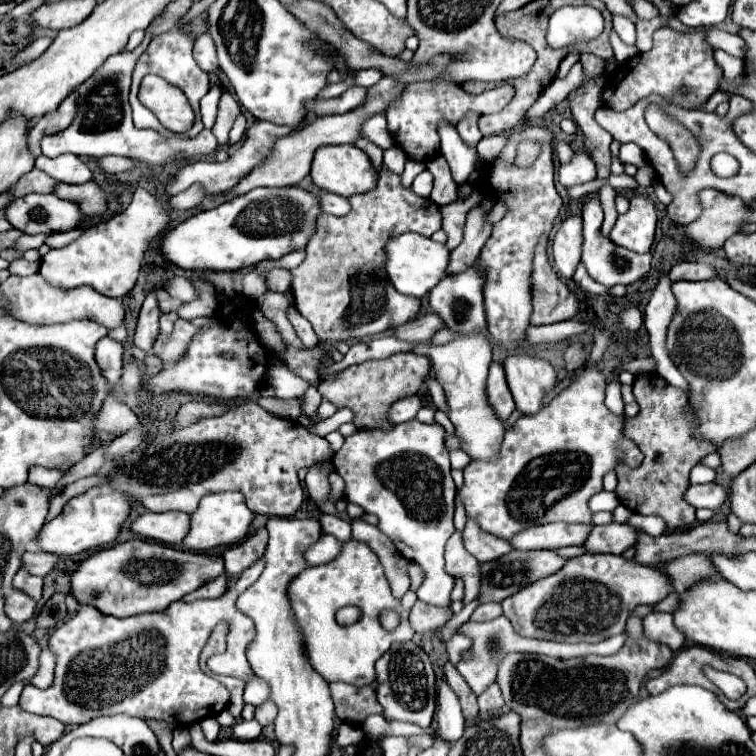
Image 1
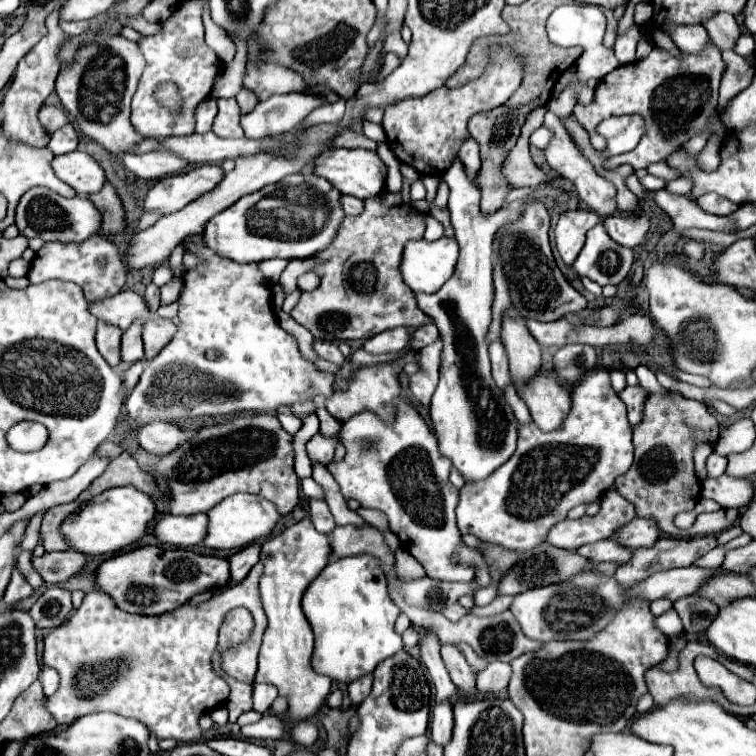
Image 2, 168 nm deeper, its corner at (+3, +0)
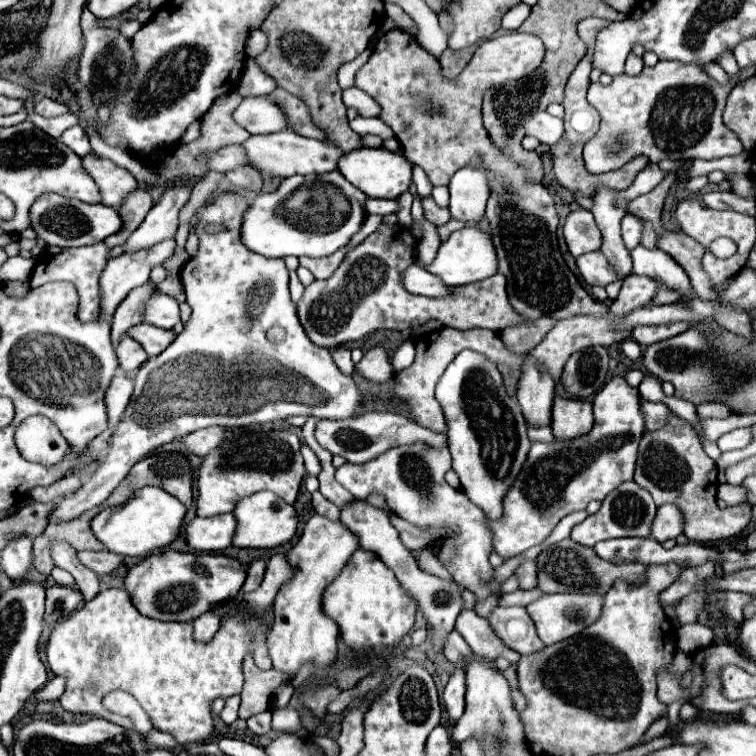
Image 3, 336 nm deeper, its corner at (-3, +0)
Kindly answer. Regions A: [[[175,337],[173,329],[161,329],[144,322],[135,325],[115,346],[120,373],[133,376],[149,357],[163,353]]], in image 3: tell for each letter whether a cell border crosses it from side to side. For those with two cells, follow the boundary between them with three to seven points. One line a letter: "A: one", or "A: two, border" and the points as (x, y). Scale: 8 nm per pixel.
A: two, border (126, 334), (134, 339), (149, 356)

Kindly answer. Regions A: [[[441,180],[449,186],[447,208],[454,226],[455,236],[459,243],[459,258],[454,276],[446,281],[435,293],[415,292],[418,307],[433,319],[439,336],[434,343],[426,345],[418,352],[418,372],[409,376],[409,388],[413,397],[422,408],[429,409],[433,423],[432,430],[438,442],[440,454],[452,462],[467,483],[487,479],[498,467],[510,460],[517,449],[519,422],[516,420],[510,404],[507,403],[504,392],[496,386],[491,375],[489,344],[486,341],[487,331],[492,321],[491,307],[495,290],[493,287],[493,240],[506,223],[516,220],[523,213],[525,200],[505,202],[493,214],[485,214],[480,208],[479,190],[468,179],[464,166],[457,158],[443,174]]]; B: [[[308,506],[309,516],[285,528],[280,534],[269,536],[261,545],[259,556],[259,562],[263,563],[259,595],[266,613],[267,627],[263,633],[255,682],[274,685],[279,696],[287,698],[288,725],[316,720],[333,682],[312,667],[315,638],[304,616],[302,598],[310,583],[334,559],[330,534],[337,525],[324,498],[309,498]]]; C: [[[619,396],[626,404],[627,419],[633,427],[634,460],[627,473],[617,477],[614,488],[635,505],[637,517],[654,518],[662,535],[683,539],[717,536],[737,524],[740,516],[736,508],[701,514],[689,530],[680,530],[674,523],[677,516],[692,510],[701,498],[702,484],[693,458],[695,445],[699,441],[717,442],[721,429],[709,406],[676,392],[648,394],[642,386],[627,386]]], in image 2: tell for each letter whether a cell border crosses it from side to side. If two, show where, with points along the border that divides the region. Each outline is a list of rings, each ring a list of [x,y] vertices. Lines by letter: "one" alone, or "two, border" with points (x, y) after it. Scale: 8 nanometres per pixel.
A: two, border (439, 335), (442, 341), (442, 350), (438, 377), (428, 408)
B: two, border (308, 517), (319, 532), (329, 535)
C: two, border (649, 394), (644, 402), (642, 419), (634, 428)

